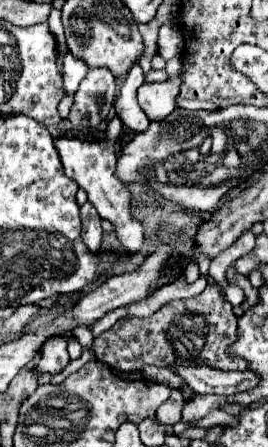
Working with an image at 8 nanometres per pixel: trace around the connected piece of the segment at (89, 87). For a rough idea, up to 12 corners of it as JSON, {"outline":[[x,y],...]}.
{"outline":[[94,67],[82,79],[68,119],[96,127],[116,99],[116,77]]}

